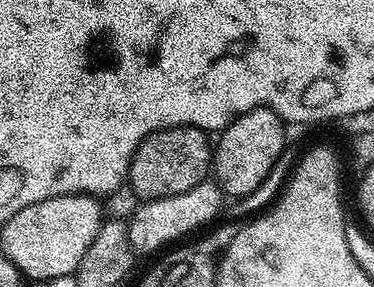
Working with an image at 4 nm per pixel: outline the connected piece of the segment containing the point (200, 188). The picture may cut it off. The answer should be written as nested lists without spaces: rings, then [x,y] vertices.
[[[202,180],[189,188],[184,188],[176,196],[143,201],[139,205],[142,207],[134,214],[134,220],[130,220],[128,224],[131,247],[139,255],[154,254],[157,250],[165,251],[171,244],[185,239],[185,234],[193,235],[195,232],[209,227],[215,221],[213,218],[217,216],[222,201],[224,201],[222,191],[210,180]]]

